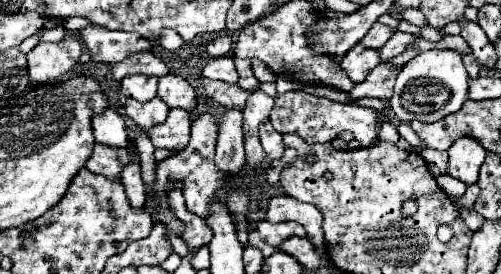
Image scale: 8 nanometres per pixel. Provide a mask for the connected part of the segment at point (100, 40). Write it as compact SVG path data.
M91 25L83 31L79 31L85 47L89 49L93 61L105 61L105 63L119 63L133 53L151 51L151 43L137 35L137 33L125 33L125 31L109 31L99 25Z

